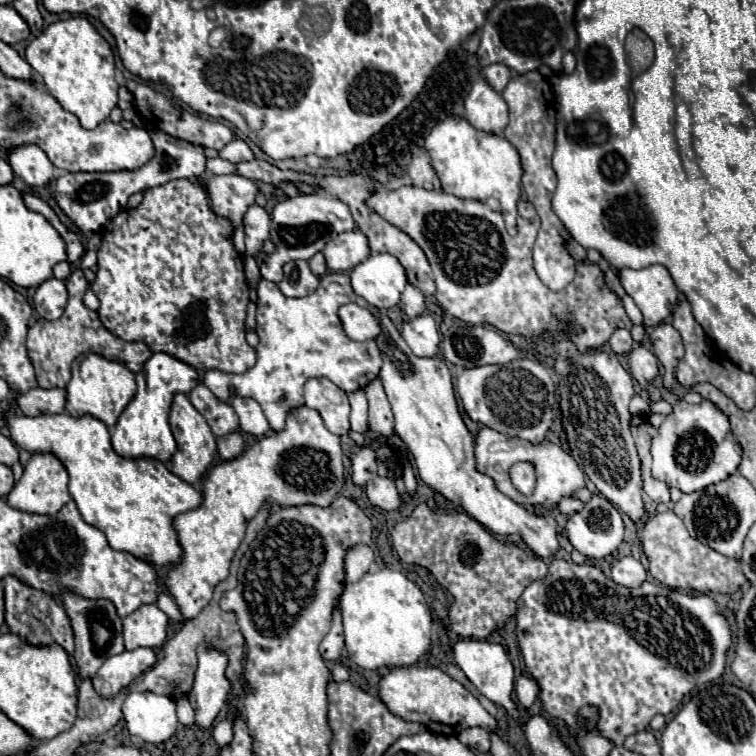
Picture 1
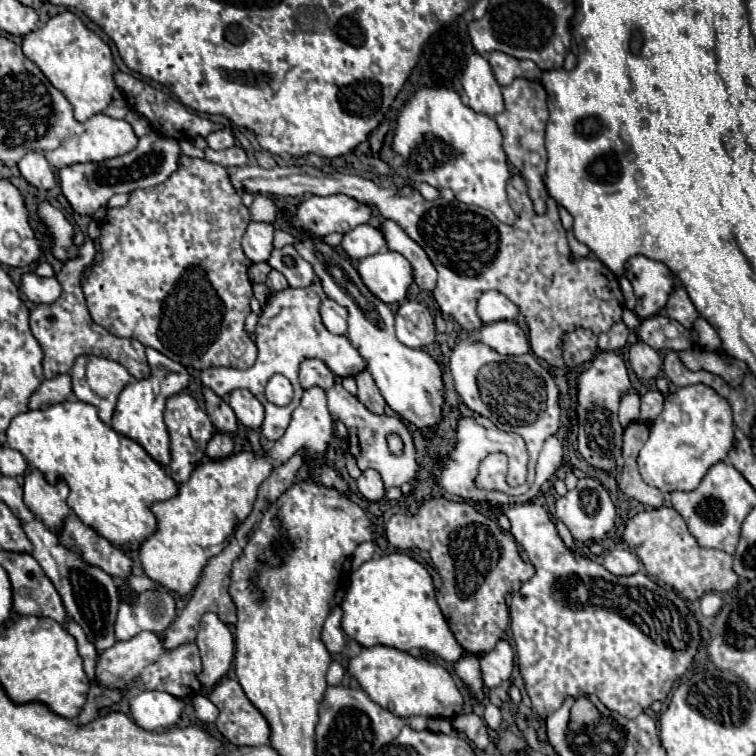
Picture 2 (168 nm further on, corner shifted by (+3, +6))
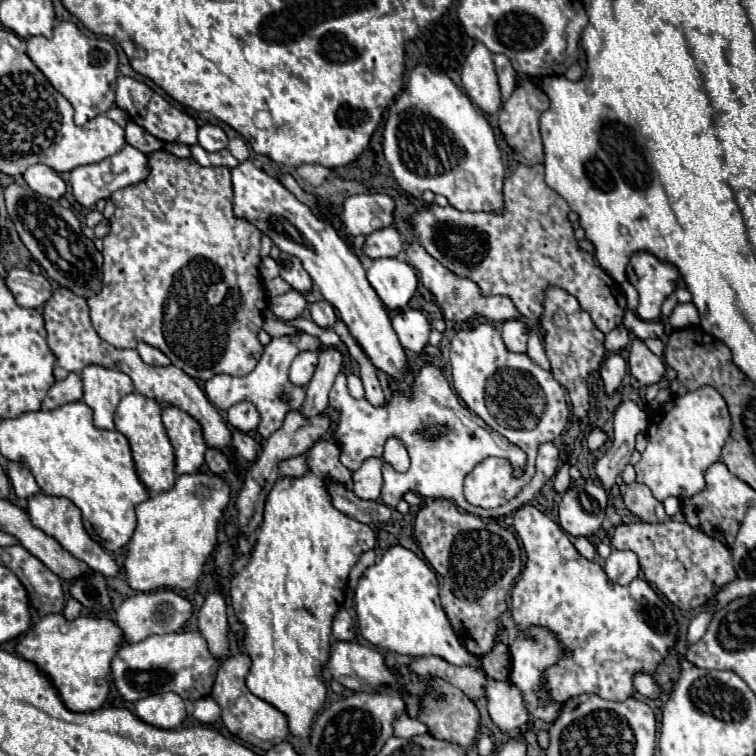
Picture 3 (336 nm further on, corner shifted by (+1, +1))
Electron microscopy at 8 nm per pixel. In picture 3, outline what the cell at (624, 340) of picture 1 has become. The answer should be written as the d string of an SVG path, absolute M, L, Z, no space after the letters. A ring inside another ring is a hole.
M616 326L610 334L606 334L604 346L606 346L608 352L620 352L628 344L630 344L630 334L628 334L626 326Z

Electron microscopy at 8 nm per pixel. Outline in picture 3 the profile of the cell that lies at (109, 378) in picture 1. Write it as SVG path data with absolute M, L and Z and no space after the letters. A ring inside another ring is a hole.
M86 366L82 372L84 380L84 402L94 410L94 426L112 430L114 412L118 402L134 392L130 376L120 370L110 370L104 366Z

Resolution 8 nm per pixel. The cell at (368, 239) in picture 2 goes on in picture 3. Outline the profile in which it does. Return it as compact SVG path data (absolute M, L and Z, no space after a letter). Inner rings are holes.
M394 226L382 228L366 236L364 254L370 258L386 258L386 256L398 256L404 250L404 240L398 234Z

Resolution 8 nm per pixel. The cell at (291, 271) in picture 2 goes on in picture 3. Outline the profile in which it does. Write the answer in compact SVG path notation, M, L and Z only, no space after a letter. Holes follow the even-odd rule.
M280 254L278 258L278 264L280 264L280 276L298 292L308 292L312 290L312 278L310 274L306 274L302 262L294 256L288 256L288 254Z

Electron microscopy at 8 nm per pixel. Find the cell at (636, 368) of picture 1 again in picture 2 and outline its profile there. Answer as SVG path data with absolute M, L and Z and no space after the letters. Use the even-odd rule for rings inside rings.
M642 341L630 347L628 361L632 371L638 375L638 379L654 379L660 375L660 369L662 369L660 353L654 351L650 345L644 345Z

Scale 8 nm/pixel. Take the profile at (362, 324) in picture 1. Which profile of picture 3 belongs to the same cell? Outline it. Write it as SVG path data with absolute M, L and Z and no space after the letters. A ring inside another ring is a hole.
M326 300L314 302L310 306L310 316L312 316L312 322L316 322L320 328L330 328L336 322L334 308Z

